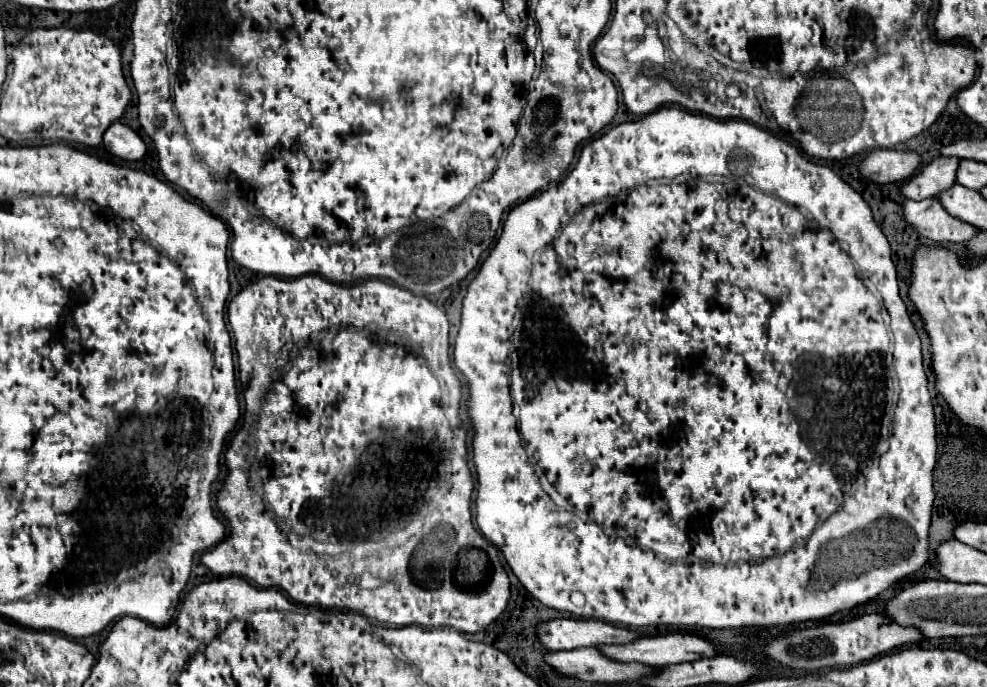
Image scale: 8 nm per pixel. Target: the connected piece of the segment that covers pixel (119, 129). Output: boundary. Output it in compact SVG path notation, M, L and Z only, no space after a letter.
M120 121L112 123L106 129L102 143L110 155L122 161L140 161L146 155L146 145L140 135Z

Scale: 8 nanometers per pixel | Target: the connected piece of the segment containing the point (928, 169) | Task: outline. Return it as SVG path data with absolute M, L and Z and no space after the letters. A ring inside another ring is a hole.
M936 157L902 187L902 193L914 201L922 201L934 197L936 193L942 193L956 183L958 163L960 159L956 157Z

